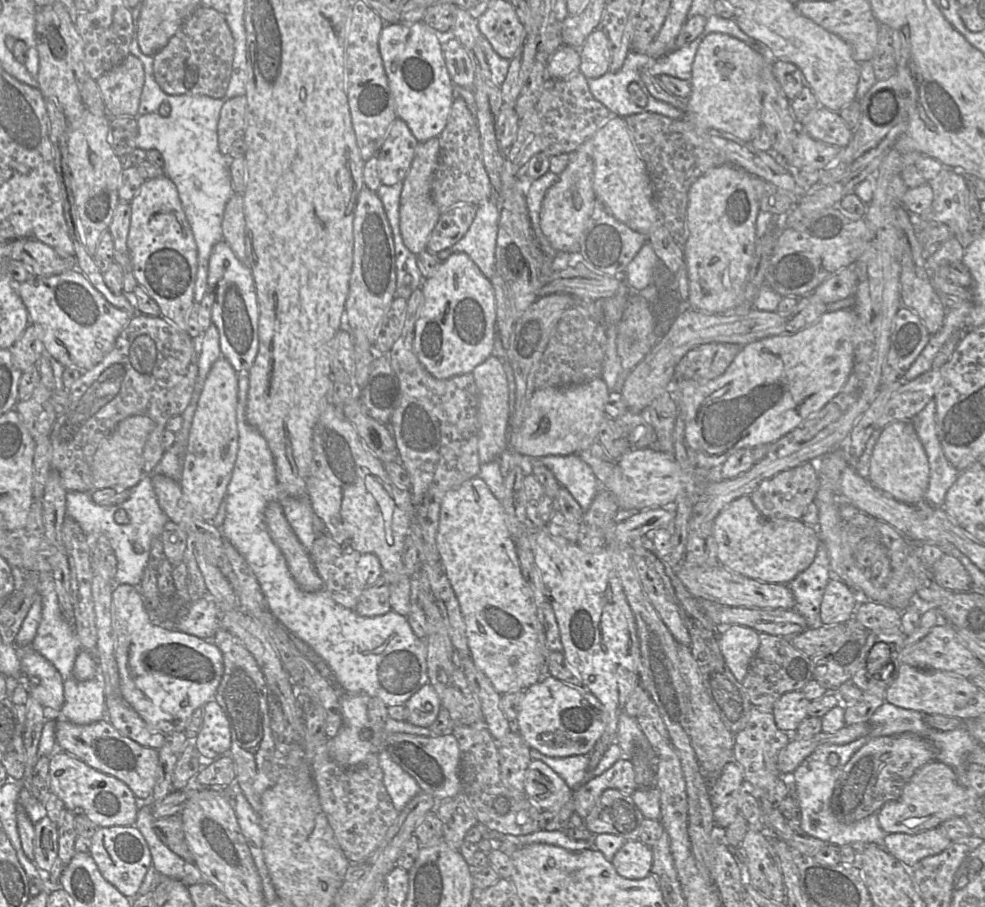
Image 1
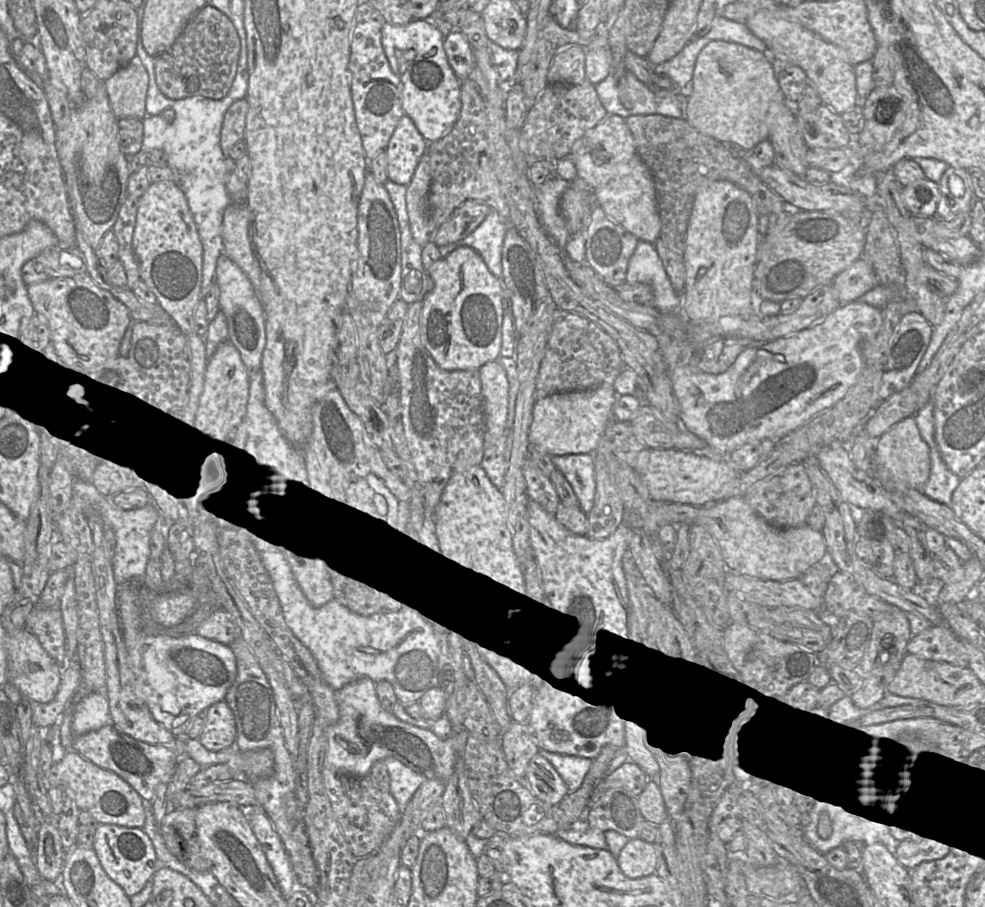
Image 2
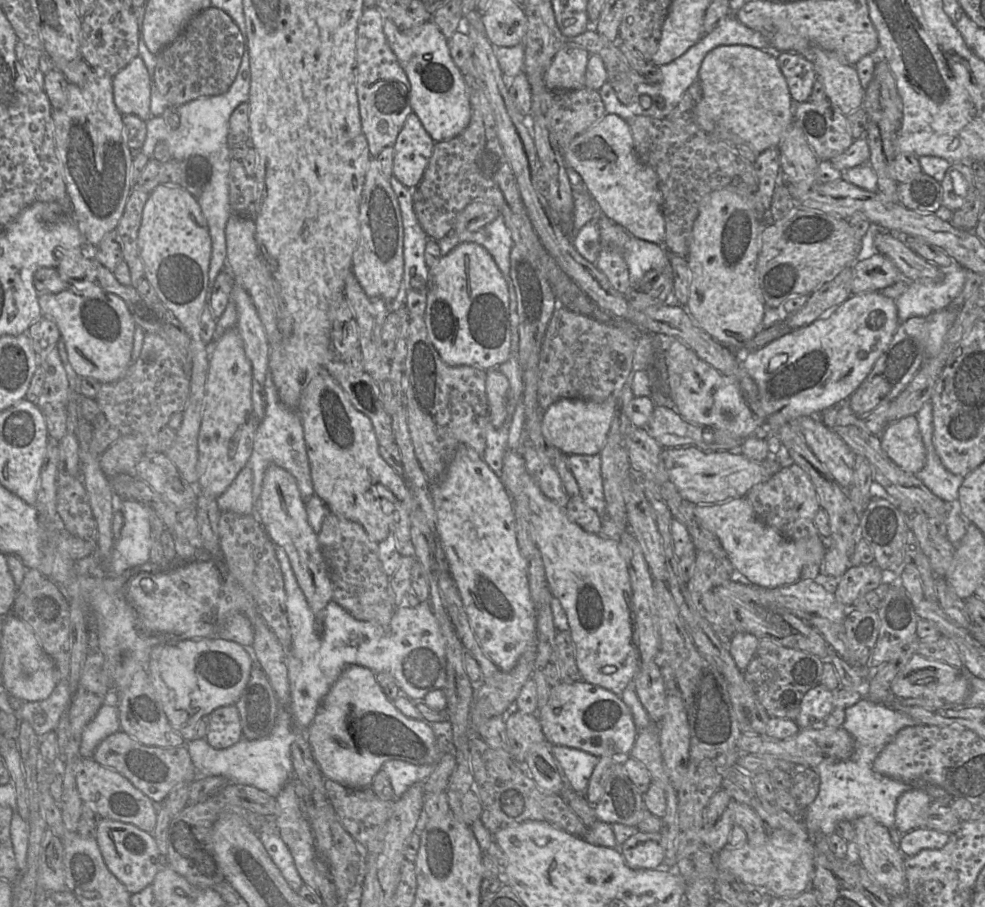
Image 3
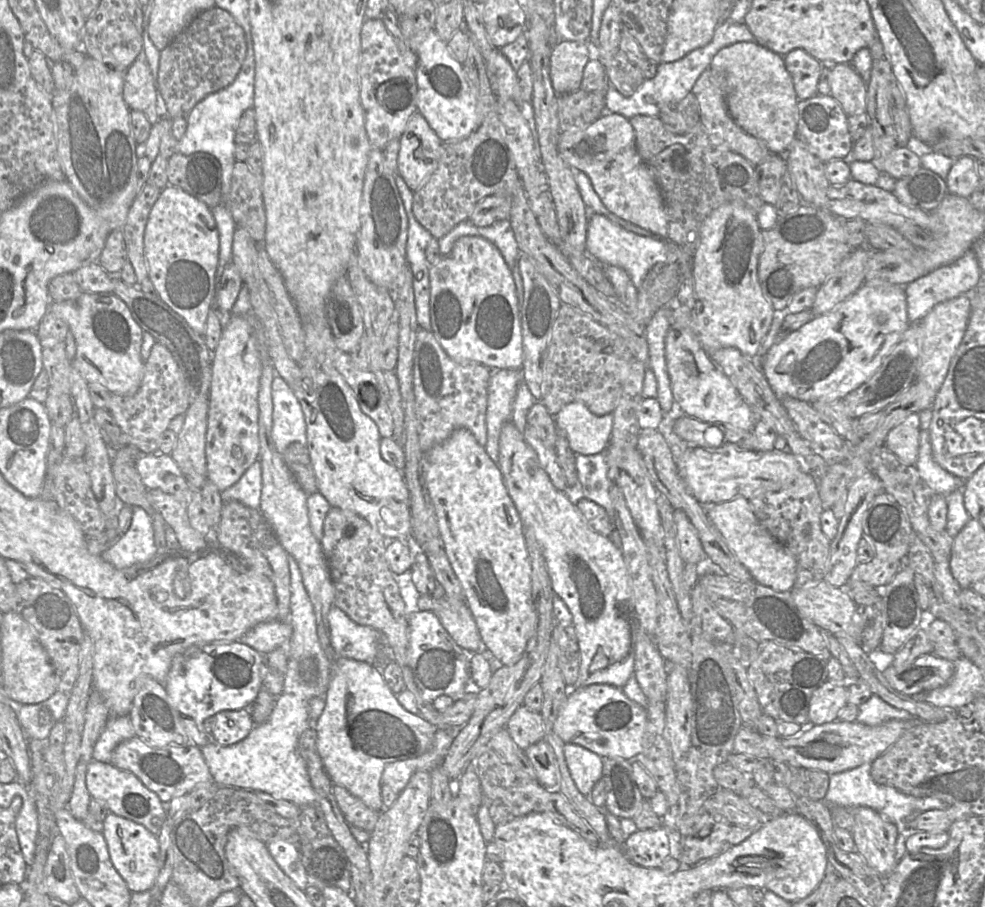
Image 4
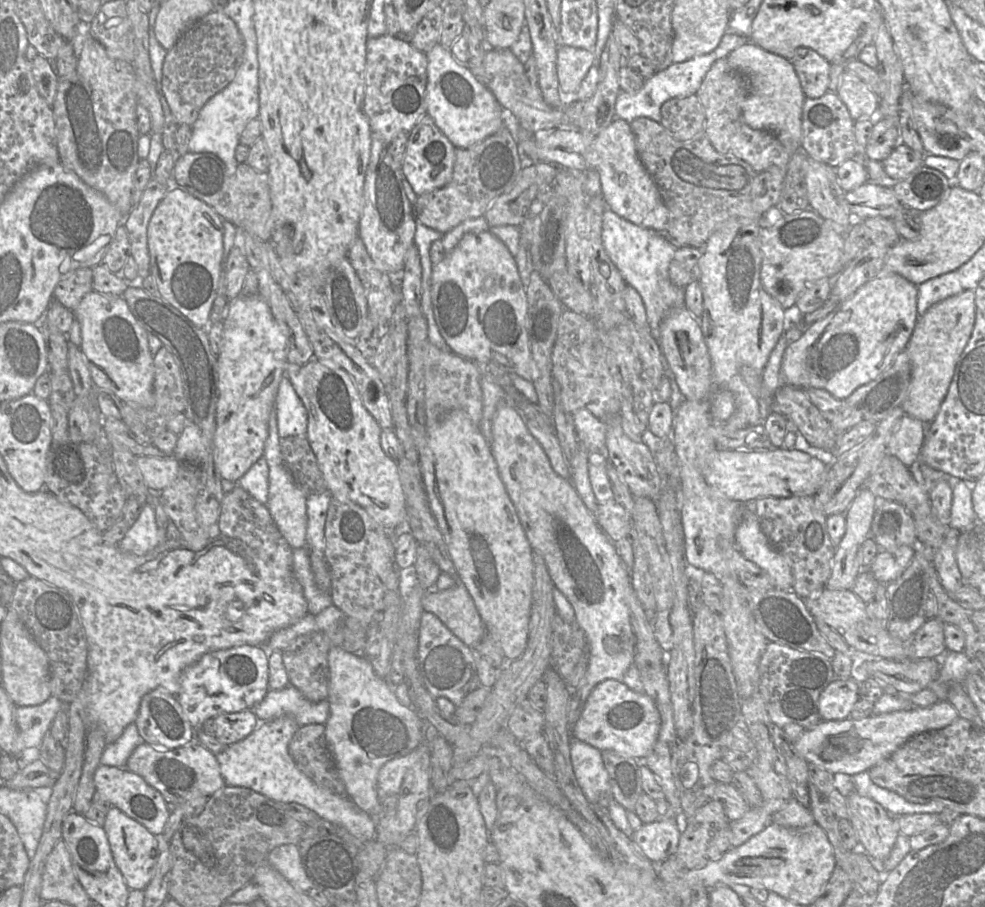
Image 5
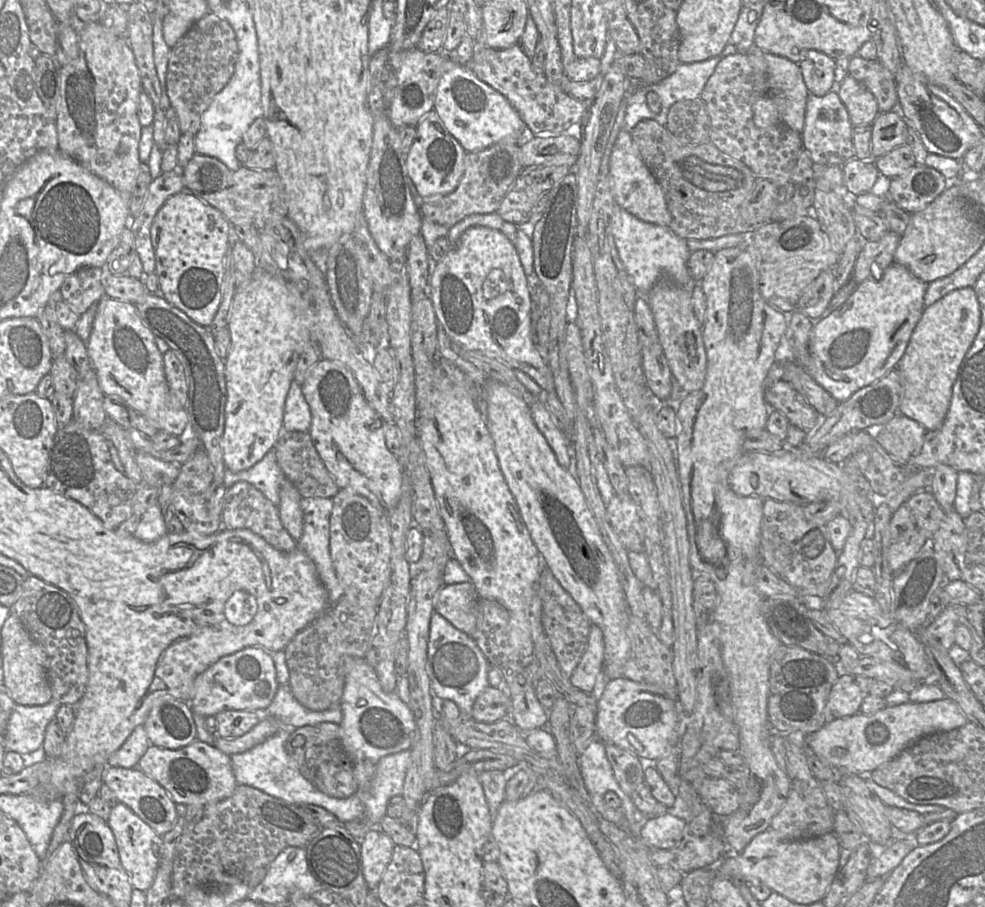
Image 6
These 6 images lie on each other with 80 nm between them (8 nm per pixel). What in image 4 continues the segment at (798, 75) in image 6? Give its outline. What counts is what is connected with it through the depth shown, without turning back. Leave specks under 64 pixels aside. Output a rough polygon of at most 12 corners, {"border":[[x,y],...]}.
{"border":[[755,41],[720,49],[735,123],[785,157],[799,99],[783,56]]}

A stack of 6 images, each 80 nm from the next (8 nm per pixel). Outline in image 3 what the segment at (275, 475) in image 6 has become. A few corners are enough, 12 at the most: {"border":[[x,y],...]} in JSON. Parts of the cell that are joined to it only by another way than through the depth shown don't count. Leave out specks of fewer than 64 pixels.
{"border":[[245,466],[217,498],[219,510],[255,513],[251,469]]}

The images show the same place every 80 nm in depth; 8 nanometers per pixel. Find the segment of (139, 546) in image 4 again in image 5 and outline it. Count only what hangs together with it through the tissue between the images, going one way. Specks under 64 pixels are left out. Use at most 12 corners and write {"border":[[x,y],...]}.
{"border":[[145,504],[117,544],[142,556],[158,544],[155,509]]}

